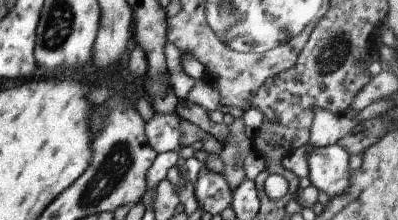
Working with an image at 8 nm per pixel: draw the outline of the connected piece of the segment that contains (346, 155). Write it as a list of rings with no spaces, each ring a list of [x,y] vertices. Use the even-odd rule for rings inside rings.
[[[340,144],[312,148],[308,155],[309,180],[330,198],[346,192],[350,184],[350,153]]]

